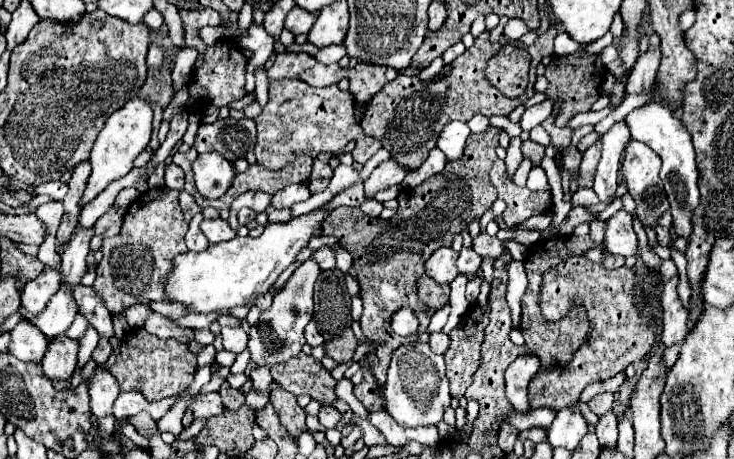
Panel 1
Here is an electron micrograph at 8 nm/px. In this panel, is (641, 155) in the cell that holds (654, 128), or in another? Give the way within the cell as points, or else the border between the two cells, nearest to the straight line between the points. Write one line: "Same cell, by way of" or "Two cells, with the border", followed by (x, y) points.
Two cells, with the border (632, 139), (644, 142), (659, 155), (660, 161), (662, 161), (660, 177), (663, 181), (664, 193), (666, 193), (666, 197), (670, 202), (670, 211)

